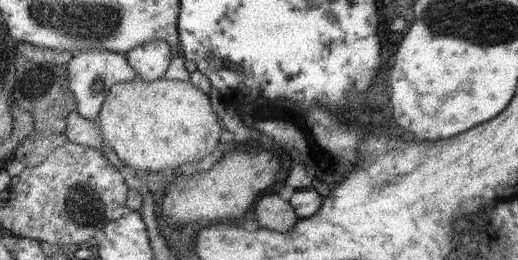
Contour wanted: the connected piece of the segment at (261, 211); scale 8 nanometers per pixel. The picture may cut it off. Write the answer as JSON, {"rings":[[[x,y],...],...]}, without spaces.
{"rings":[[[275,194],[265,195],[263,199],[259,199],[255,207],[255,217],[261,226],[283,233],[291,231],[300,219],[290,203]]]}

